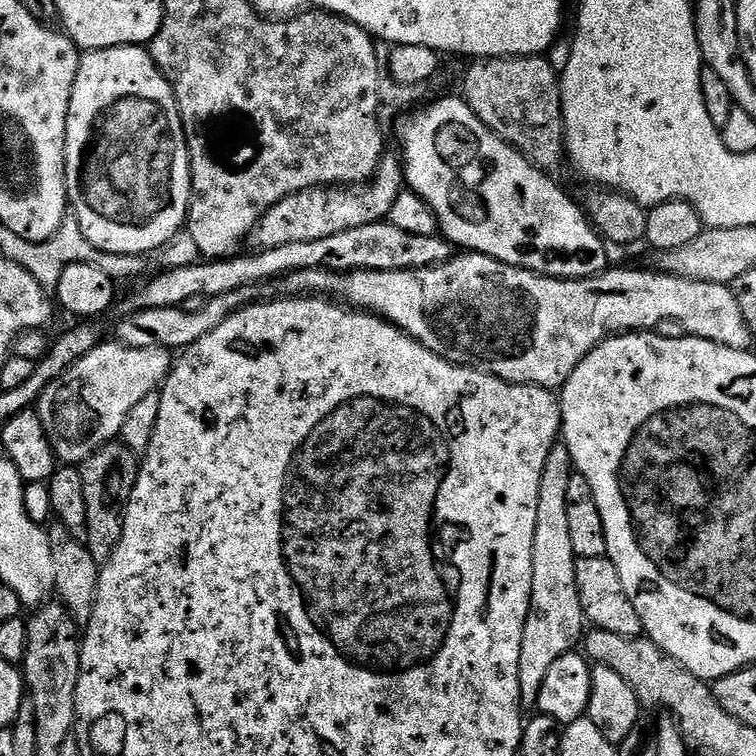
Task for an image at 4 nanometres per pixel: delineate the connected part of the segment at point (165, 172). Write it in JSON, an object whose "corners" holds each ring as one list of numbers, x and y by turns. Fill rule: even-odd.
{"corners":[[143,47,103,48,97,52,84,52,81,55,78,78,74,78,74,90,70,94,70,110,66,122,66,186,68,187,68,203,70,208,76,212,82,233,99,251,109,252,110,255,118,255,121,258,128,255,140,258,143,257,143,252,158,251,159,253,178,233,185,231,188,222,188,207,192,201,192,167,186,134,172,87]]}

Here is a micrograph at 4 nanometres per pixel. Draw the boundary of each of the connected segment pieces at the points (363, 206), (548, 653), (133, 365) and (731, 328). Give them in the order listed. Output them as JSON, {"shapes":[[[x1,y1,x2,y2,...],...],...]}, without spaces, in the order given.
{"shapes":[[[386,154,380,160,379,170,363,190,345,190,340,186,307,188,282,198,256,224,250,237,257,249,286,246,292,242,318,242,318,238,331,238,342,230,354,230,358,226,370,226,370,222,387,219,394,199,404,190,406,181,401,159]],[[558,442,550,450,550,458,546,458,546,466,542,466,542,486,538,486,538,522,534,526,534,578,530,594,530,610,526,618,526,630,522,630,522,655,518,657,518,686,520,687,520,703,525,709,536,708,538,694,542,694,542,682,546,673,562,654,573,651,581,643,586,632,586,621,582,602,578,598,578,578,576,577,576,561,574,546,570,542,570,529,566,515,566,493,573,474,570,450,564,443]],[[101,342,66,375,50,382,34,405,42,418,42,430,46,430,46,438,50,438,50,446,61,465,79,466,86,458,90,458,90,454,113,443,126,422,126,414,130,414,130,410,134,410,134,406,138,406,146,394,157,391,172,372,174,356,167,348,131,348,119,342,111,343]],[[456,254,445,264,414,270,298,270,279,277,278,285,284,291,281,293,288,298,331,298,347,307,388,320,426,346,426,350,452,364,485,372,511,384,533,384,549,390,563,389,578,362,582,362,586,354,593,352,608,337,654,330,658,322,682,322,685,334,727,348,747,349,751,345,748,343,753,343,754,337,746,326,746,318,742,318,742,310,729,285,698,282,659,270,651,271,612,266,585,280,559,280,503,264,489,256]]]}

